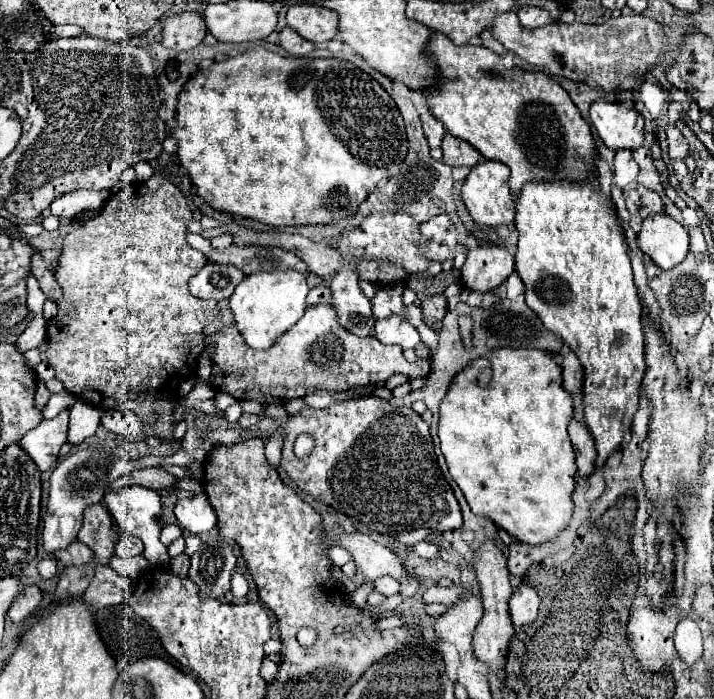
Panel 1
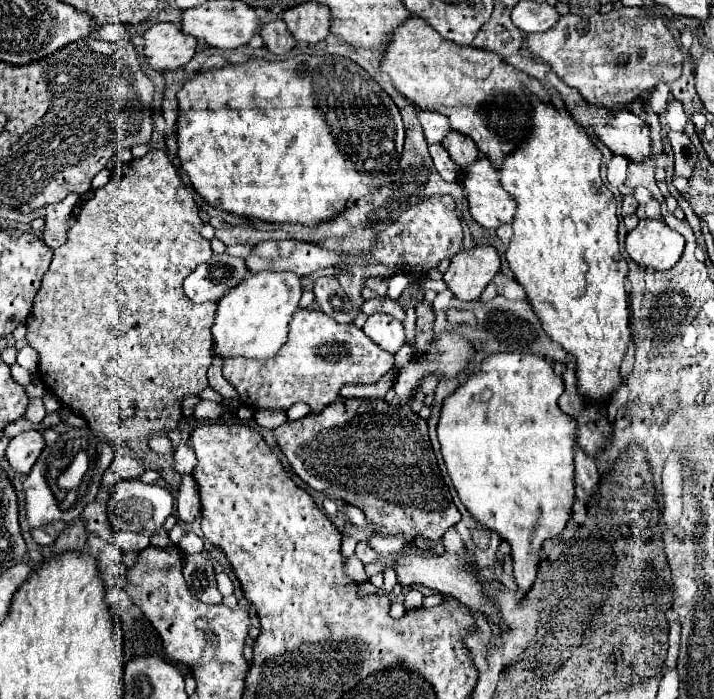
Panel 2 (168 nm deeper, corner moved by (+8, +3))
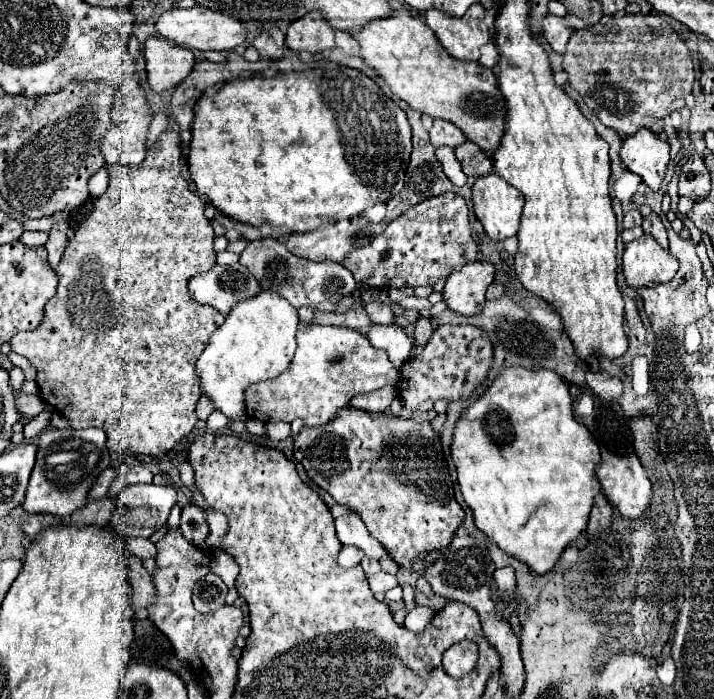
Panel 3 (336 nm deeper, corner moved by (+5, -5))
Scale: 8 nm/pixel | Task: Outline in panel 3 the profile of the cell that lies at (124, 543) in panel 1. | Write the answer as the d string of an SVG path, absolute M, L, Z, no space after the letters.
M143 537L127 539L127 549L129 549L131 555L135 555L139 559L147 559L147 557L155 557L157 555L157 547L149 539L143 539Z

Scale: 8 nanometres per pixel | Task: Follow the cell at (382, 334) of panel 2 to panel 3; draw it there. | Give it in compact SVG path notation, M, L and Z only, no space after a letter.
M373 325L373 329L367 333L367 339L375 349L387 351L395 367L401 367L409 359L409 351L413 347L411 339L399 325Z

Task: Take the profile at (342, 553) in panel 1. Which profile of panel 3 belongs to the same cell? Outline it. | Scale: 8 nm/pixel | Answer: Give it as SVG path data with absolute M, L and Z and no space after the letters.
M343 545L341 551L339 551L339 557L337 557L337 563L341 567L349 569L349 567L357 567L361 563L361 559L363 559L363 551L361 549L357 549L353 545Z

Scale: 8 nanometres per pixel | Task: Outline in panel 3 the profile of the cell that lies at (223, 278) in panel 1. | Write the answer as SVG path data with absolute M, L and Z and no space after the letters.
M215 265L213 269L189 281L191 297L197 303L209 303L227 315L239 301L259 293L257 279L245 265Z

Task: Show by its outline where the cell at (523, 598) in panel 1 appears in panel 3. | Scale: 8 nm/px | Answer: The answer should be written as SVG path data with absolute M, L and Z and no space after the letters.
M503 369L493 385L457 421L451 457L457 467L463 499L473 509L477 529L495 541L503 553L527 563L537 575L551 571L565 547L587 529L593 499L601 493L595 473L595 467L601 463L599 447L589 429L575 419L569 385L549 369Z

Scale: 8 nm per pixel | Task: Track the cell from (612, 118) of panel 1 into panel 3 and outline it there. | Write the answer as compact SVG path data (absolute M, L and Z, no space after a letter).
M641 129L627 137L621 147L621 159L625 167L639 175L653 191L661 189L669 157L669 143L661 141L649 129Z

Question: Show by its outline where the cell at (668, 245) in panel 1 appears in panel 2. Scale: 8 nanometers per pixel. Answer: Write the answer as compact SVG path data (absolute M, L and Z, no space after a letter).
M642 219L626 237L626 251L638 263L652 269L670 269L684 251L684 237L664 221Z

